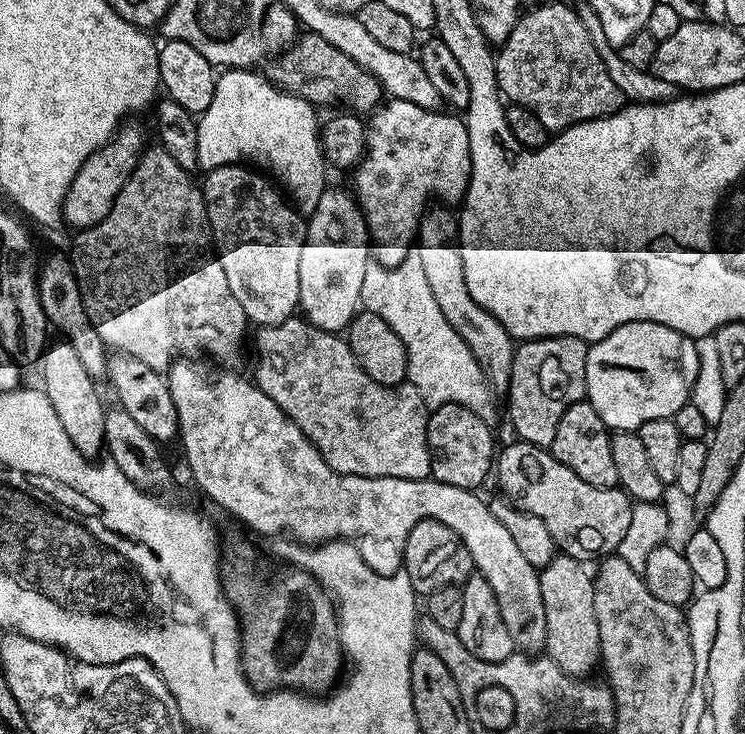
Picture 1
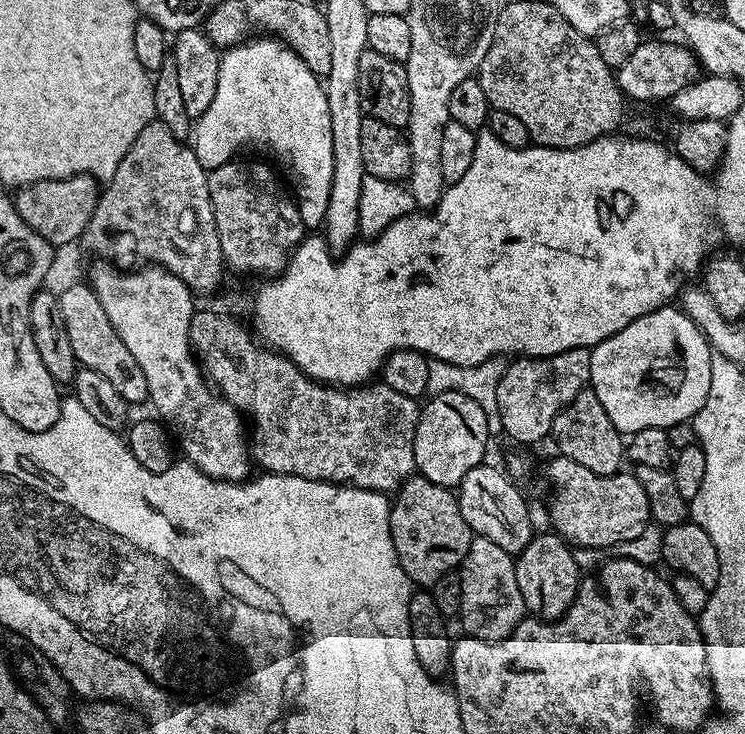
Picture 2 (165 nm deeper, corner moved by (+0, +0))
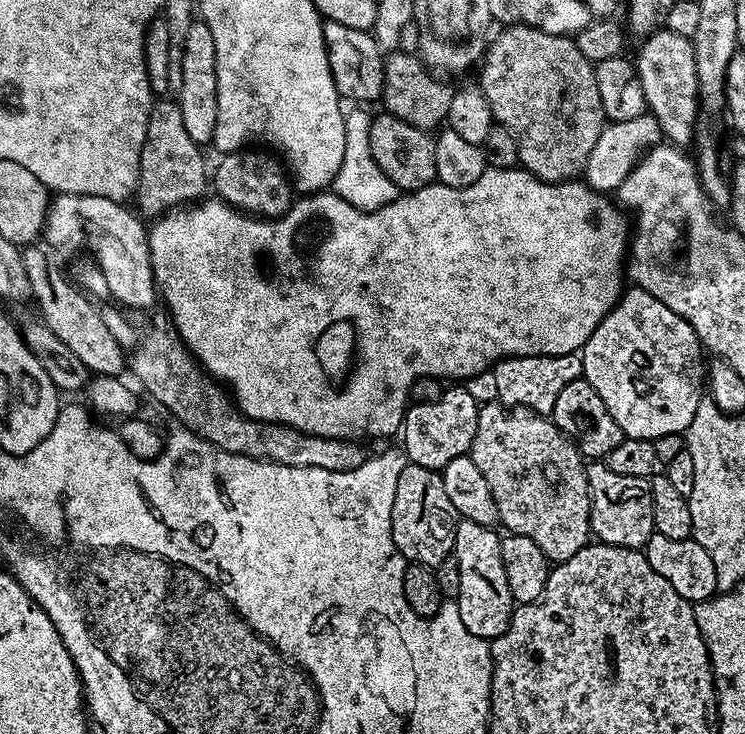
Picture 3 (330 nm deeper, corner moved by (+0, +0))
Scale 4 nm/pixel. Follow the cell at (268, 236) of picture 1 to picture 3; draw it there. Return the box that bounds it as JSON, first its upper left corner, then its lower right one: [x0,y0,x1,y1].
[210,150,294,218]

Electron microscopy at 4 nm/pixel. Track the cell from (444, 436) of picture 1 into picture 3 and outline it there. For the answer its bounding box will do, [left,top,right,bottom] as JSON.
[402,387,480,470]

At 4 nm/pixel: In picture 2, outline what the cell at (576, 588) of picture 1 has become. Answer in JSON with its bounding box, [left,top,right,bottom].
[515,530,582,622]

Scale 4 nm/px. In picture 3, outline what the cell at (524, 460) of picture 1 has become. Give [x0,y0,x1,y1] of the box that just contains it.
[587,462,652,549]

